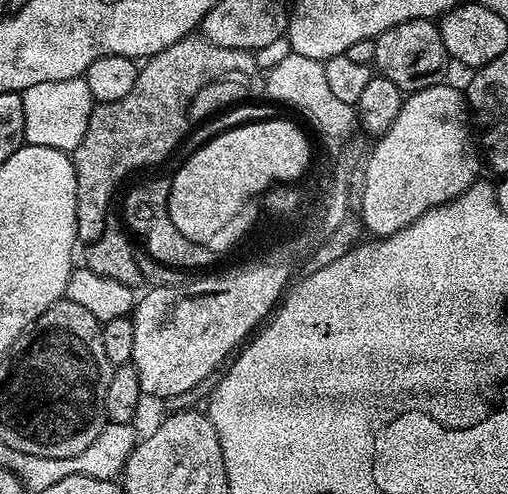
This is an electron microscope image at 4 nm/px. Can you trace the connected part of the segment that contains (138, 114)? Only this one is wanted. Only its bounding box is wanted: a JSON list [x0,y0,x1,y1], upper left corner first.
[73,33,265,244]

